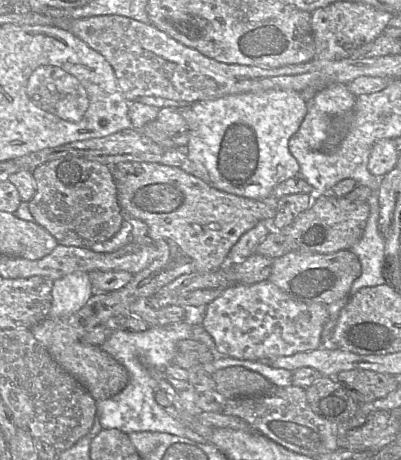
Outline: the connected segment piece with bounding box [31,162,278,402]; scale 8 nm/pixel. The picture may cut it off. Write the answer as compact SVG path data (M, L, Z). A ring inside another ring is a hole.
M121 162L111 166L111 171L117 185L118 202L123 212L143 221L148 226L150 238L157 248L157 257L148 267L134 275L122 289L108 293L95 293L79 311L58 318L48 317L31 330L54 360L82 383L97 402L120 393L129 383L129 373L122 364L100 347L87 344L86 334L96 326L111 325L131 315L130 306L135 301L155 295L163 286L181 275L213 271L223 267L227 263L231 248L245 232L261 221L271 222L276 214L278 200L274 197L255 200L226 193L181 168L164 164Z

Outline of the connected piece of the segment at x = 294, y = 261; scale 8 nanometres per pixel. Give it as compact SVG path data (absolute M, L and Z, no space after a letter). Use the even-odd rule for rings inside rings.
M349 249L331 254L318 254L292 250L273 259L268 280L288 296L303 303L329 305L346 296L353 282L361 275L361 263Z

